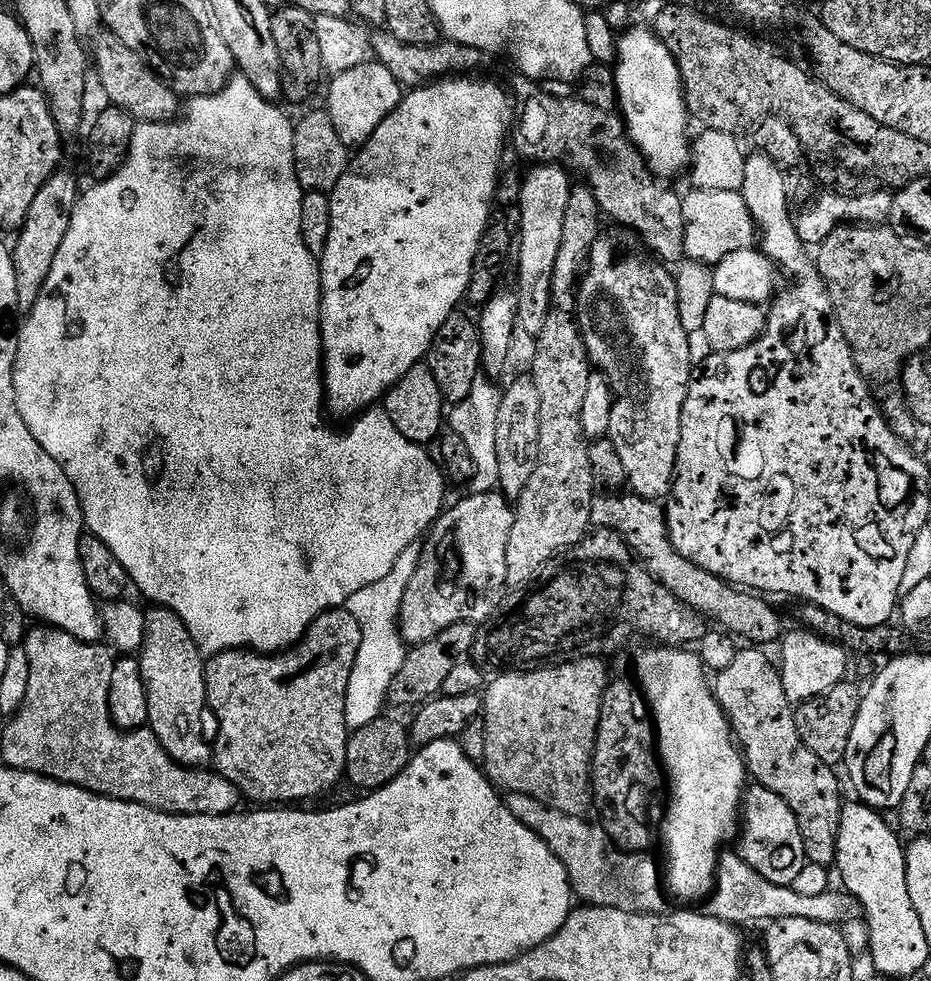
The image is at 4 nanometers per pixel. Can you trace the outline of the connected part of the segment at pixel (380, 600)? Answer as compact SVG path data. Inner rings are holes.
M414 543L394 562L390 574L386 578L378 578L366 590L358 590L348 599L346 610L354 614L358 626L362 630L362 646L358 650L358 658L354 662L353 677L363 678L375 676L377 678L391 678L398 670L402 670L402 662L407 658L409 649L406 647L403 638L400 636L398 621L400 618L400 606L402 598L406 594L406 586L410 586L410 578L414 578L414 570L418 568L420 561L421 545Z

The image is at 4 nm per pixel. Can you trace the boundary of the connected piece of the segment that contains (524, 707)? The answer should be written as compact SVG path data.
M588 656L584 660L556 662L551 666L536 666L531 670L508 670L503 674L497 675L500 677L498 677L493 684L491 681L491 683L483 689L482 719L484 722L484 729L486 730L486 754L484 755L482 771L497 789L503 790L508 794L514 792L526 794L530 798L534 798L538 802L554 810L558 810L562 814L584 816L585 813L587 813L587 808L589 811L590 805L594 800L590 787L590 775L592 773L592 752L596 749L596 727L600 721L600 708L604 705L604 693L607 692L610 687L608 668L604 664L607 663L605 663L603 659L595 656Z

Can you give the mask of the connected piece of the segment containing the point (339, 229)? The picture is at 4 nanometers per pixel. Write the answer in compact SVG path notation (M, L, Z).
M441 78L433 83L426 83L423 86L413 87L401 99L399 106L393 110L386 118L386 122L382 122L382 126L378 126L378 130L374 130L374 134L370 137L367 144L363 145L355 153L354 159L349 163L348 169L344 171L344 176L338 182L338 186L332 189L330 199L330 238L324 247L324 255L319 257L320 266L320 345L324 347L324 359L322 361L322 371L324 373L324 390L326 393L326 408L329 413L332 412L336 416L348 416L347 418L359 417L361 412L368 411L377 402L383 401L388 391L403 378L406 373L418 363L421 363L427 357L428 347L432 344L436 332L442 326L442 322L446 322L446 318L450 318L452 312L457 311L461 307L462 301L467 297L468 287L470 286L470 274L474 266L474 258L478 254L478 246L482 242L482 234L488 228L490 217L493 215L492 208L488 203L496 196L496 183L500 180L500 155L504 152L504 144L506 148L506 137L510 132L510 120L508 124L508 102L510 104L510 96L507 91L504 92L495 84L494 81L488 80L470 80L474 78Z

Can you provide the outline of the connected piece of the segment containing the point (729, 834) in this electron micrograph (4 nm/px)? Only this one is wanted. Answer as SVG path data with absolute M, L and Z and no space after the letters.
M652 646L648 648L636 660L636 672L640 675L639 687L646 697L646 704L652 707L651 719L654 721L654 740L658 745L658 760L666 773L666 780L672 783L672 797L668 800L668 813L664 816L664 825L658 828L658 832L664 835L664 864L662 860L662 883L669 897L677 896L680 900L701 900L707 901L711 897L716 886L716 874L720 853L725 846L737 839L738 825L741 823L742 801L746 791L746 757L738 747L737 737L728 719L728 713L724 711L721 703L716 698L715 691L710 687L710 676L704 667L703 660L695 651L684 646Z

